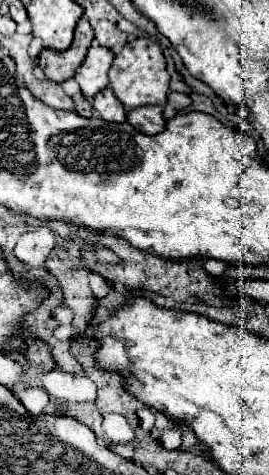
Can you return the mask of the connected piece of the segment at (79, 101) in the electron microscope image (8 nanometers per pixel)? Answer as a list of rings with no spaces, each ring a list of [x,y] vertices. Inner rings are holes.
[[[75,94],[73,96],[73,102],[75,102],[75,112],[77,114],[81,114],[85,118],[91,118],[93,116],[93,106],[91,106],[91,102],[83,94]]]

